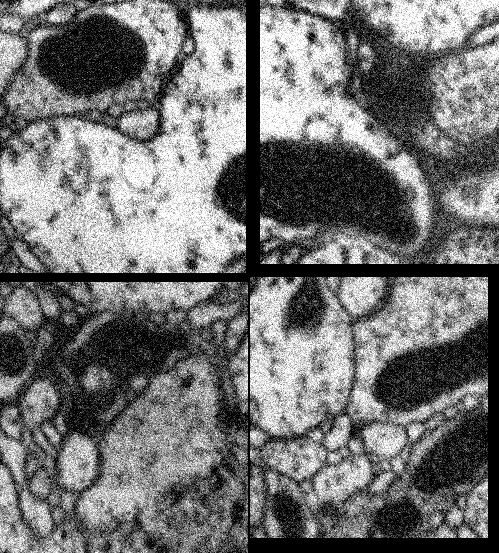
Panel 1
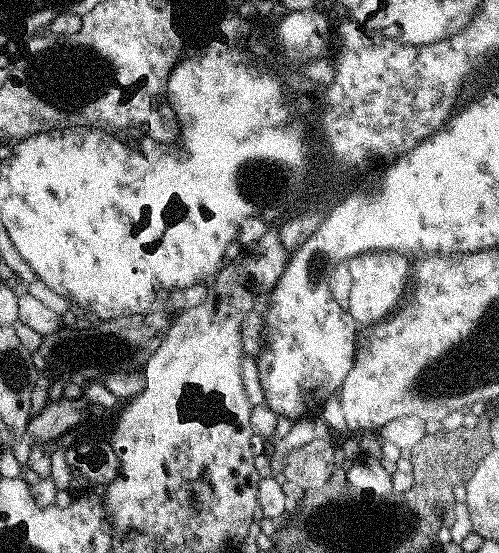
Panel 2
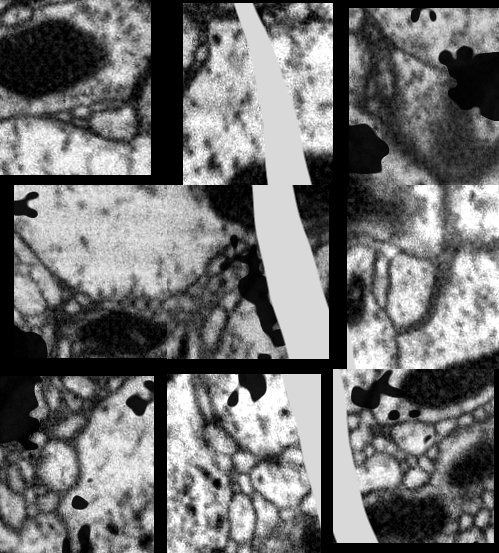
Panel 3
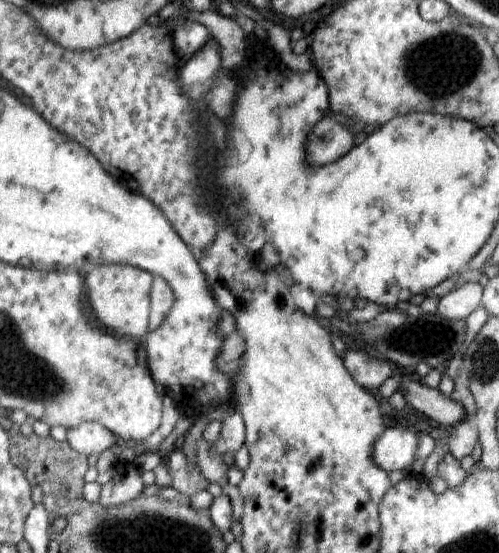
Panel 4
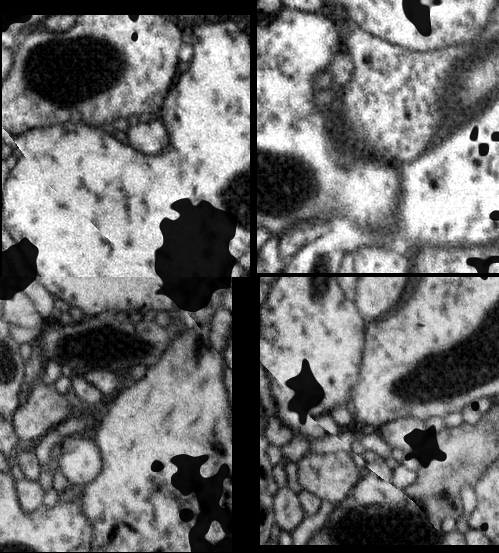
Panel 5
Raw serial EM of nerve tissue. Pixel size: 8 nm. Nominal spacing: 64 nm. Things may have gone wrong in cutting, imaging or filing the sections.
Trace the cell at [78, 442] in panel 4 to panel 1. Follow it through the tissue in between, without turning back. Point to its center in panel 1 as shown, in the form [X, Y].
[385, 440]

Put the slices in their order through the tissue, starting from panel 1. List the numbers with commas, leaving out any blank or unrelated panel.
1, 3, 5, 2, 4

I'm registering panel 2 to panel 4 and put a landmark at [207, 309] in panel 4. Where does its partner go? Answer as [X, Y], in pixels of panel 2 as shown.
[289, 297]

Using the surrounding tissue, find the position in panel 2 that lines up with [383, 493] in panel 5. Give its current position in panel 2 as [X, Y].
[364, 482]

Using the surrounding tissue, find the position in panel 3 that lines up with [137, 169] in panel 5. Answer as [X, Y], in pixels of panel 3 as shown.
[110, 157]

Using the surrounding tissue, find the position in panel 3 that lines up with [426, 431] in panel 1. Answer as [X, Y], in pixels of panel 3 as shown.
[454, 431]

